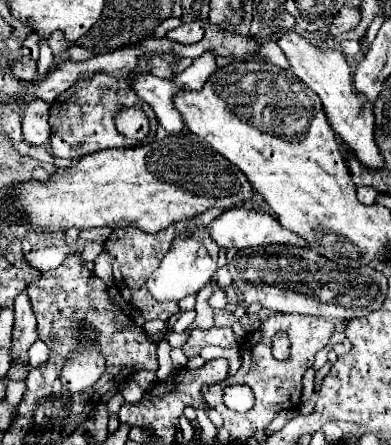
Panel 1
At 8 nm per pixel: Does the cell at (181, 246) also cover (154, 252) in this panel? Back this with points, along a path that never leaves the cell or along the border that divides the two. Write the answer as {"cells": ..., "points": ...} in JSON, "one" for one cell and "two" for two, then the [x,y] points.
{"cells":"two","points":[[178,303],[161,302],[153,299],[147,287],[147,281],[152,272],[155,272],[160,267],[161,261],[170,249],[172,240],[179,231]]}

